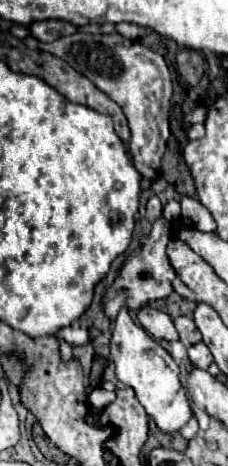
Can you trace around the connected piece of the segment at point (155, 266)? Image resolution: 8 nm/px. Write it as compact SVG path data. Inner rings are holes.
M165 218L155 220L153 228L145 240L147 242L141 246L141 250L121 266L115 280L105 288L103 306L105 306L105 316L109 320L113 320L121 308L139 310L143 304L147 304L151 300L167 298L173 292L171 282L175 278L175 272L173 272L173 266L169 264L169 258L165 254L167 242L171 240L171 222L167 222Z

